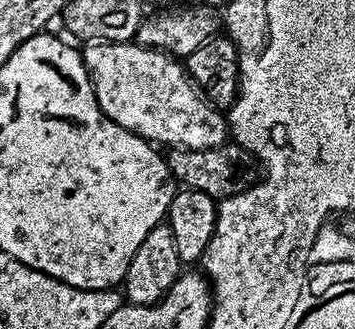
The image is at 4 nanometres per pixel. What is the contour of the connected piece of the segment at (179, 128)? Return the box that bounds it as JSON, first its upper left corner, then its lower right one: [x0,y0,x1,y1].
[81,42,227,150]

